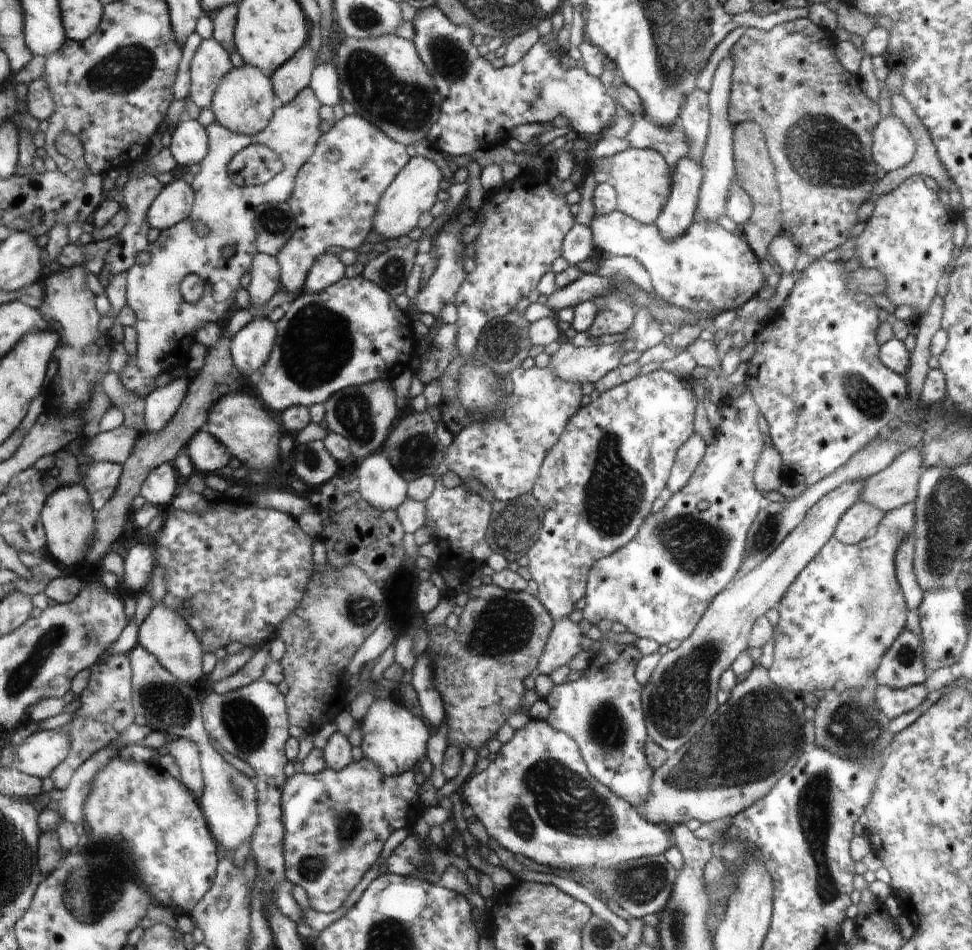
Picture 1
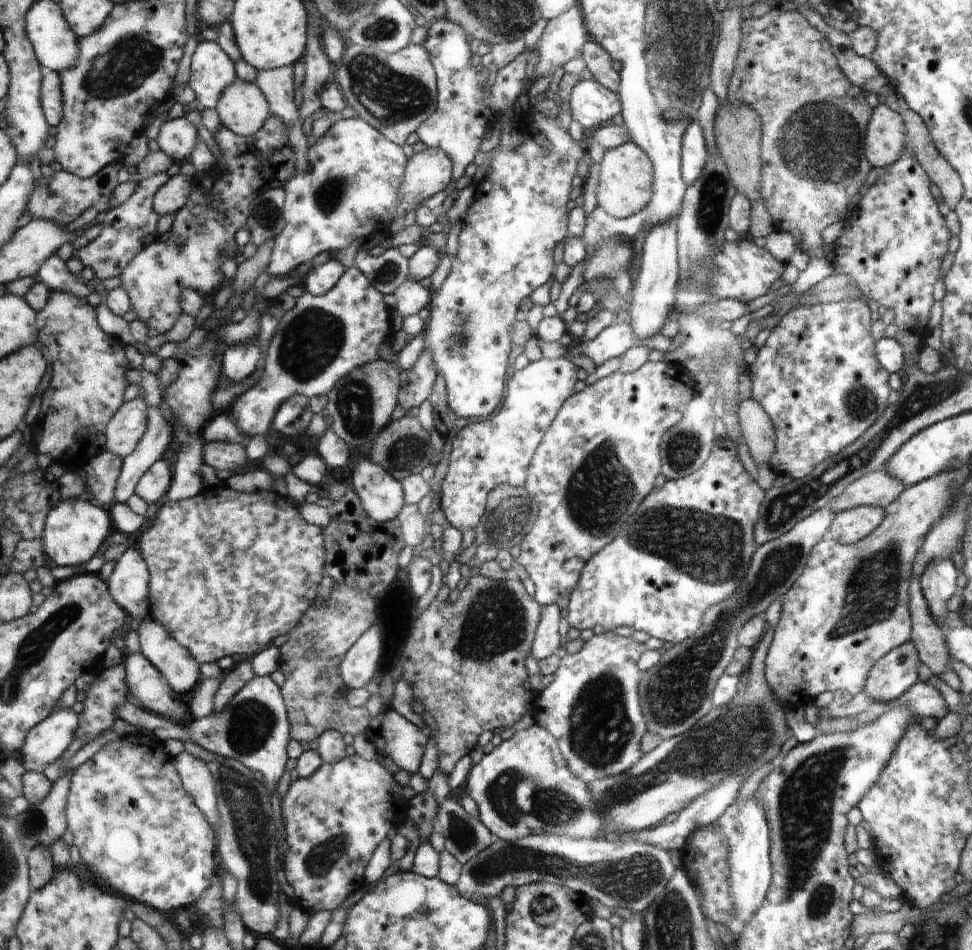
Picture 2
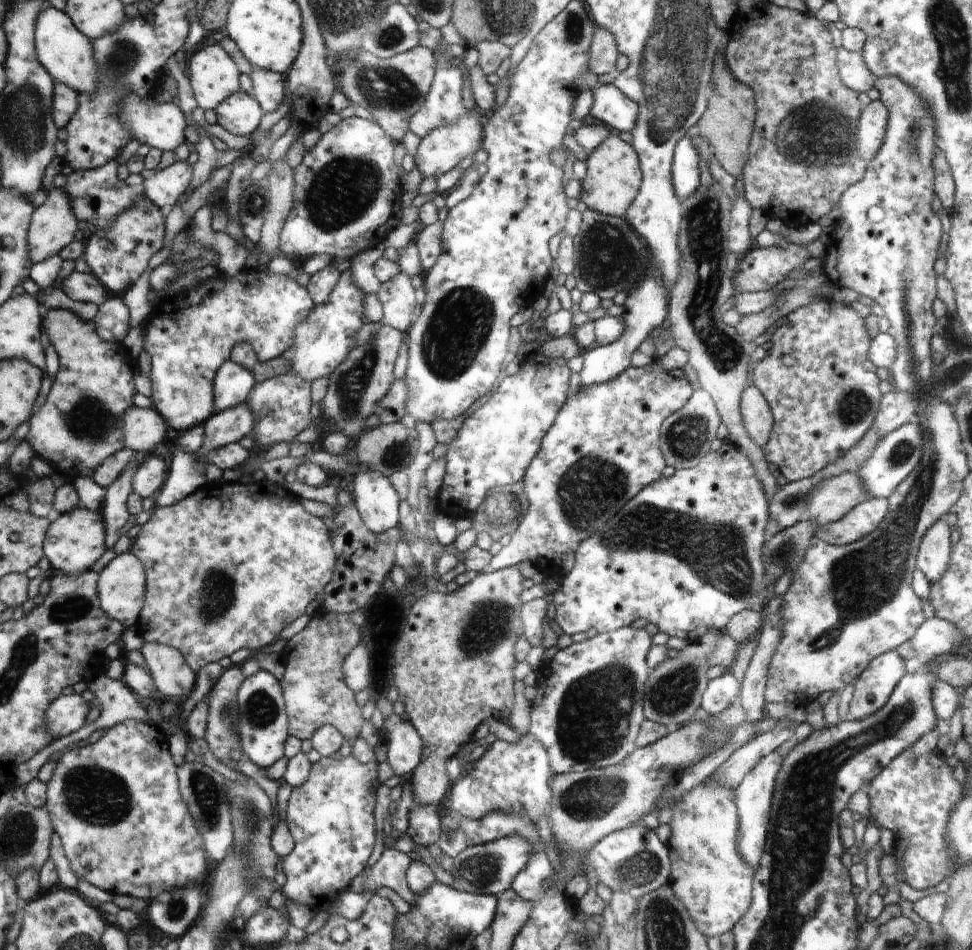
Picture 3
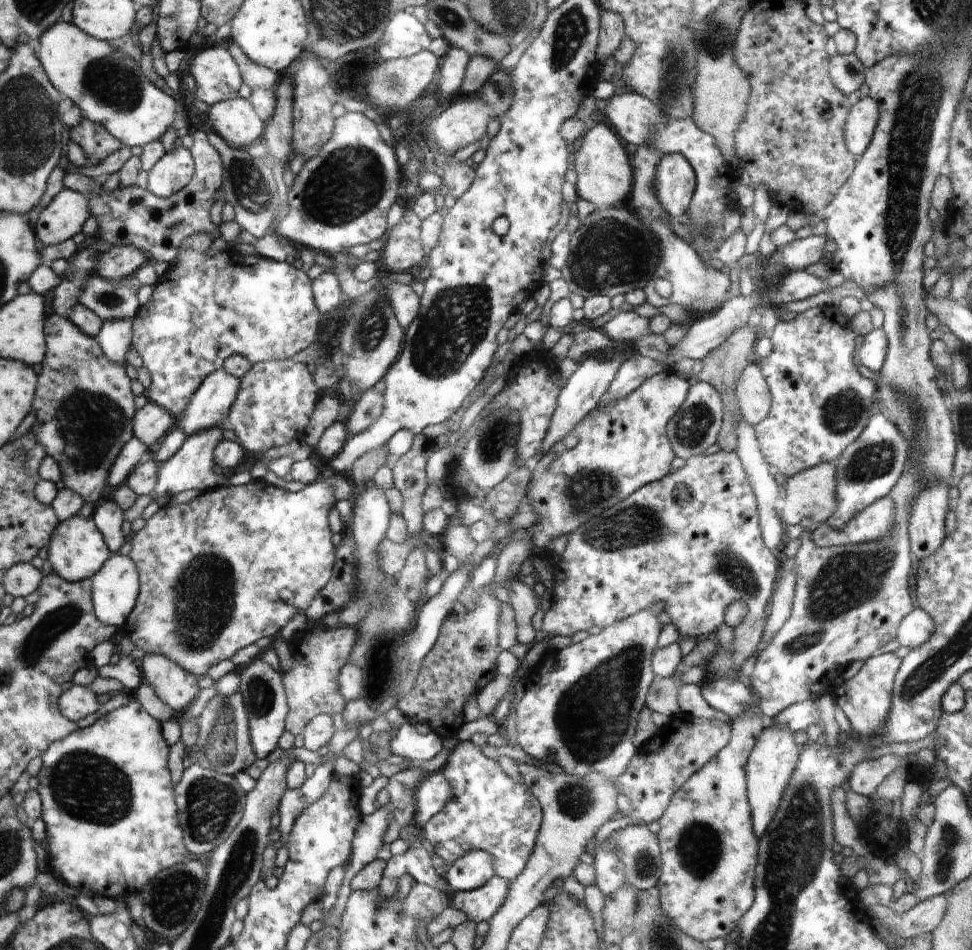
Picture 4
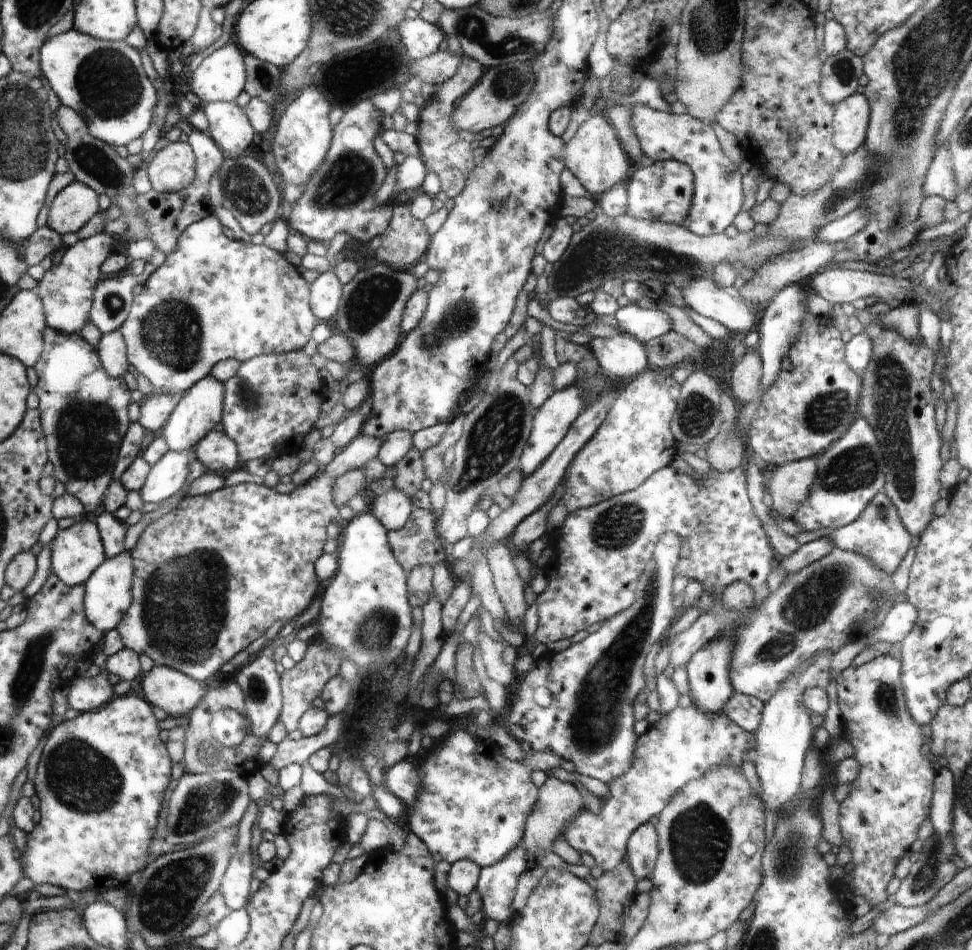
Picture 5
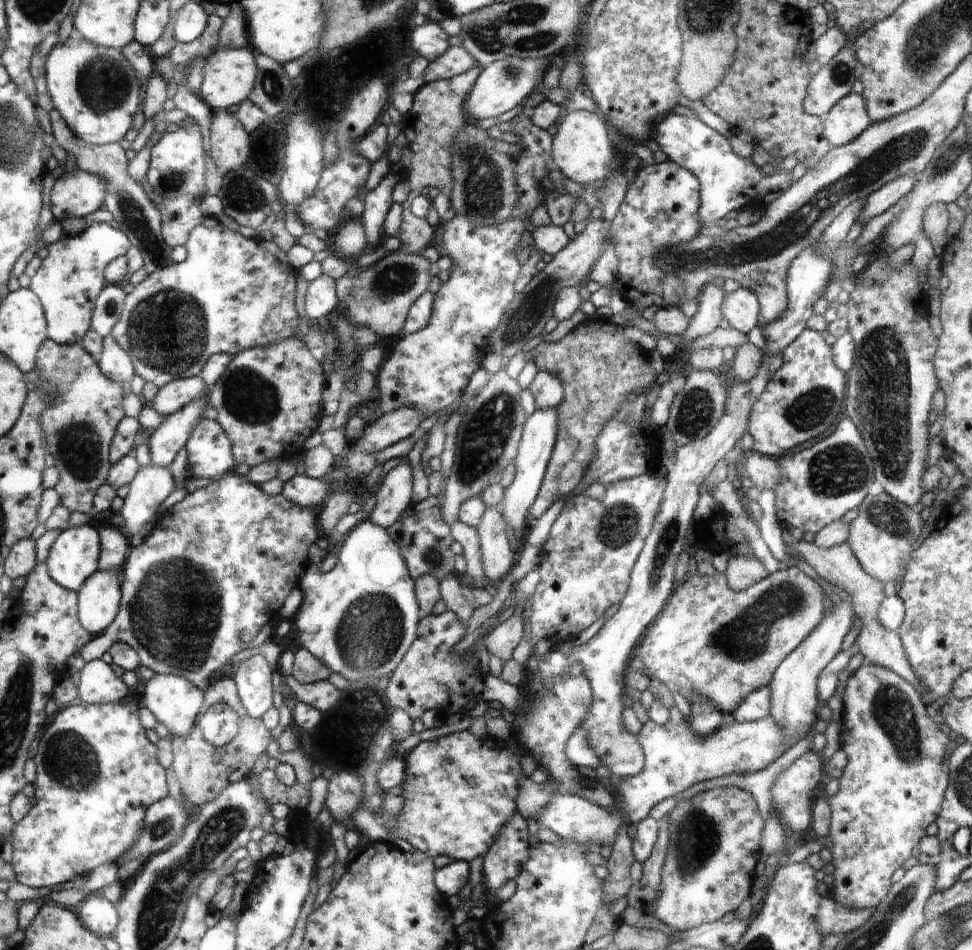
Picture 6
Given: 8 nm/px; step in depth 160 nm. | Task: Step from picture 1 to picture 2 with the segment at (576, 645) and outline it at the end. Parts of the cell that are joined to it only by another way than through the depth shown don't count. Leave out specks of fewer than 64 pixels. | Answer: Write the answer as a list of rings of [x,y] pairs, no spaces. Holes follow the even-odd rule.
[[[556,603],[546,606],[533,640],[533,657],[537,661],[551,657],[561,646],[560,633],[558,633],[558,625],[562,618],[561,609]]]

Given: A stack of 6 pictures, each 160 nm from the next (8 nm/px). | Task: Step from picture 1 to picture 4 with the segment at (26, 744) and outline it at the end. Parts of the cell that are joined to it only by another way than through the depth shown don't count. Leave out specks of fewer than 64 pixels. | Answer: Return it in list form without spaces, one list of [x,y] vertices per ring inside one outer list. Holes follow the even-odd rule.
[[[73,685],[61,696],[61,712],[66,719],[78,723],[83,717],[99,710],[97,696],[90,686]]]

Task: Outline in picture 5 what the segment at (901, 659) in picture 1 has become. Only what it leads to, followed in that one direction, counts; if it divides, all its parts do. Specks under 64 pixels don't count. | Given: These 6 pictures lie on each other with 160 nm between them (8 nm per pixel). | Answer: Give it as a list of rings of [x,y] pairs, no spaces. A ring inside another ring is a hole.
[[[882,655],[866,664],[849,666],[836,677],[836,694],[838,708],[843,713],[843,737],[853,746],[853,758],[860,766],[856,780],[850,783],[852,788],[848,798],[839,802],[838,810],[838,826],[842,832],[843,844],[850,849],[854,865],[853,879],[848,886],[854,895],[862,896],[873,909],[891,897],[888,894],[888,884],[895,876],[896,866],[906,850],[917,840],[922,822],[928,819],[937,768],[933,761],[922,755],[922,746],[926,740],[920,726],[910,718],[906,708],[901,660]]]

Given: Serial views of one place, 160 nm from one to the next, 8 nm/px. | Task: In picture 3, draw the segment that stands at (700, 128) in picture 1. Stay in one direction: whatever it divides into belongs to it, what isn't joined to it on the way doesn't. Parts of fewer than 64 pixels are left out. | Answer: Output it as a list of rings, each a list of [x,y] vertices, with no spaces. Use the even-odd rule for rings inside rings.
[[[690,134],[682,138],[674,148],[672,156],[672,184],[678,200],[684,200],[700,186],[700,160],[698,148],[694,146]]]

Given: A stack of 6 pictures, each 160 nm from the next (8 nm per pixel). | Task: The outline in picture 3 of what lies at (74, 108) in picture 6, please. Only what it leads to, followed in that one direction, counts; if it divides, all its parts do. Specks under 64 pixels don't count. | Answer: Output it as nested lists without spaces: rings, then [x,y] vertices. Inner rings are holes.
[[[48,6],[37,17],[36,50],[37,60],[55,82],[68,86],[76,94],[92,94],[98,90],[98,80],[102,80],[102,76],[98,76],[98,60],[94,56],[93,41],[73,24],[72,18],[64,11]],[[128,94],[122,104],[120,104],[120,114],[118,120],[128,126],[132,138],[141,144],[165,151],[175,151],[184,142],[184,128],[186,128],[186,118],[182,110],[170,102],[160,103],[158,99],[152,97],[140,98],[138,94]]]

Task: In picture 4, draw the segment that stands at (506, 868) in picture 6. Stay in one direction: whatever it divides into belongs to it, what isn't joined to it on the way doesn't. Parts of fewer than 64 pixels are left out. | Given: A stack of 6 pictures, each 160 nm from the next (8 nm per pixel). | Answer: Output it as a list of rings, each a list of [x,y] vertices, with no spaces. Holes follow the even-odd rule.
[[[494,874],[483,887],[450,894],[450,906],[462,910],[474,924],[482,924],[482,920],[489,921],[497,914],[508,898],[509,886],[509,881]]]

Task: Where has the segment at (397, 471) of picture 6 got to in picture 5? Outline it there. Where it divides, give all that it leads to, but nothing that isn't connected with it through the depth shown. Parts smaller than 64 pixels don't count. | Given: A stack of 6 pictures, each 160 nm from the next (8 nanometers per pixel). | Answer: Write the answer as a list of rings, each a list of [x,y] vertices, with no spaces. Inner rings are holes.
[[[396,486],[380,496],[376,496],[370,504],[370,512],[381,520],[387,530],[400,530],[415,508],[413,500]]]

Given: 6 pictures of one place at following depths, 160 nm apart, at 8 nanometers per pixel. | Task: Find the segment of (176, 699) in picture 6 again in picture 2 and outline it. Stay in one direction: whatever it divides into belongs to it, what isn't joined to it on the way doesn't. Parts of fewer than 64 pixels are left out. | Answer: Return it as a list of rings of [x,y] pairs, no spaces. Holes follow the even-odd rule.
[[[150,614],[146,615],[137,629],[141,653],[164,675],[171,689],[178,694],[192,690],[200,680],[200,670],[193,653],[176,640],[171,632]]]

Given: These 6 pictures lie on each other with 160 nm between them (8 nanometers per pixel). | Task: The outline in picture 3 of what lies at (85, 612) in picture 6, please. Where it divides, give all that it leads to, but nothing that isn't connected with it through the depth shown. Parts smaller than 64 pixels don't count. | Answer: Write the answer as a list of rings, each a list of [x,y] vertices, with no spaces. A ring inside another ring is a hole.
[[[127,551],[108,562],[102,572],[98,572],[98,576],[100,576],[97,583],[98,600],[102,612],[112,620],[120,622],[128,630],[137,623],[138,616],[141,616],[142,604],[145,604],[146,581],[142,562],[133,553]]]

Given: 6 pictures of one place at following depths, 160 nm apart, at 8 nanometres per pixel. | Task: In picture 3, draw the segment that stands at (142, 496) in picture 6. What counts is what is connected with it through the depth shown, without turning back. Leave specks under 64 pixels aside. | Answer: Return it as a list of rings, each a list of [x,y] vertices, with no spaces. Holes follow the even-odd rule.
[[[238,404],[230,410],[218,411],[206,420],[204,425],[204,444],[194,456],[202,460],[202,464],[208,463],[208,452],[214,448],[220,448],[232,443],[238,443],[241,438],[250,437],[254,431],[256,416],[250,410],[248,404]]]

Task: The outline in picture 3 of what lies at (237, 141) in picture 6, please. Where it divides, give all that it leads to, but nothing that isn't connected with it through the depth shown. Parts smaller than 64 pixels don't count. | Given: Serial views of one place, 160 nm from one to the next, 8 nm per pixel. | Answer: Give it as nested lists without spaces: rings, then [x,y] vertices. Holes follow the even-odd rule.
[[[241,91],[230,96],[215,110],[217,124],[233,135],[243,137],[254,133],[265,115],[261,104]]]

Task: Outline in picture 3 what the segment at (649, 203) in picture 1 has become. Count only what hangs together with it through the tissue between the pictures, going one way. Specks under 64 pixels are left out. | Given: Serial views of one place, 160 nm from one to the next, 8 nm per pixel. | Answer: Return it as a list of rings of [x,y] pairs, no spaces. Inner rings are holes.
[[[613,133],[589,154],[586,161],[588,172],[586,178],[581,181],[579,201],[589,210],[617,218],[625,217],[626,210],[638,194],[638,188],[642,183],[638,156],[632,146],[619,138],[617,133]]]

